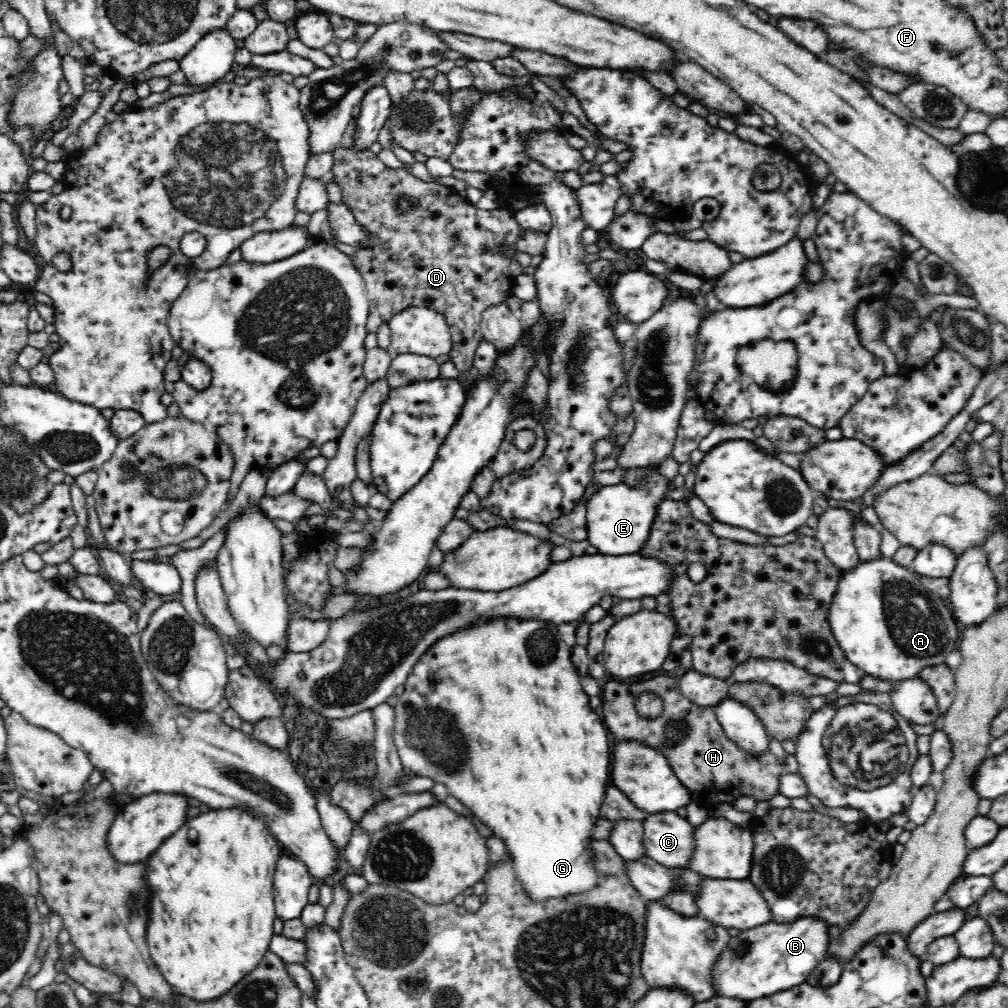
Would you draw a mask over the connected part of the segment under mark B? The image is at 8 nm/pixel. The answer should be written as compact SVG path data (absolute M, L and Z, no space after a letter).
M804 918L791 923L777 923L774 921L748 929L738 929L736 936L730 936L728 944L712 962L712 989L714 996L732 998L750 1002L764 998L776 992L806 983L808 976L813 974L817 964L826 956L826 942L828 942L828 923Z

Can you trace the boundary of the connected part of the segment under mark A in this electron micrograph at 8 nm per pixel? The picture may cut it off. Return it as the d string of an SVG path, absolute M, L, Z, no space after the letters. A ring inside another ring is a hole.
M883 555L860 561L854 568L841 571L827 619L848 660L870 676L892 682L918 677L922 668L944 663L946 656L955 650L956 640L962 636L961 625L951 612L947 600L928 591L917 576L918 573L911 566L898 564Z

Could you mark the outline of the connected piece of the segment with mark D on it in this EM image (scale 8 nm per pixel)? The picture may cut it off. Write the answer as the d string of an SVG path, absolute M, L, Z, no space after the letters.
M338 148L332 152L334 165L330 172L330 182L334 182L338 185L341 191L341 203L350 209L350 213L354 215L354 219L358 221L358 224L364 227L368 240L362 242L360 246L353 246L354 254L348 255L354 263L354 267L360 273L360 278L364 279L364 291L368 297L368 320L366 322L366 332L376 332L379 326L384 323L389 323L393 316L396 316L399 312L402 312L408 307L426 307L437 310L440 314L444 315L446 322L449 326L451 339L453 342L451 348L451 360L456 366L456 369L460 373L464 374L470 367L474 365L475 361L475 350L482 340L483 336L480 334L480 318L482 312L486 308L496 306L497 304L504 303L504 300L508 298L511 292L513 277L510 275L510 262L512 256L516 259L518 250L515 248L516 241L519 239L521 228L516 219L514 219L514 212L509 211L506 208L497 208L492 210L479 209L477 206L474 207L466 198L462 197L459 192L450 186L444 184L437 184L436 182L424 182L420 177L412 175L408 170L404 168L389 168L385 166L370 150L368 151L352 151L352 149Z

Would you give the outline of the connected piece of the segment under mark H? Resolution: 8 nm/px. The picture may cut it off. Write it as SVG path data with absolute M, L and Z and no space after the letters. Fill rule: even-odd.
M657 673L644 677L642 682L626 682L624 680L610 679L600 686L602 697L602 718L604 726L615 740L638 740L644 744L658 749L667 758L668 765L680 782L692 793L693 799L700 801L702 805L713 806L714 804L726 803L732 805L737 798L752 796L756 802L769 801L780 792L780 777L784 773L784 766L778 757L771 751L766 750L762 754L750 754L733 740L730 740L722 730L713 706L700 706L686 698L679 687L679 682L673 674ZM640 692L655 692L662 698L664 703L663 713L654 720L640 717L634 709L634 698Z

